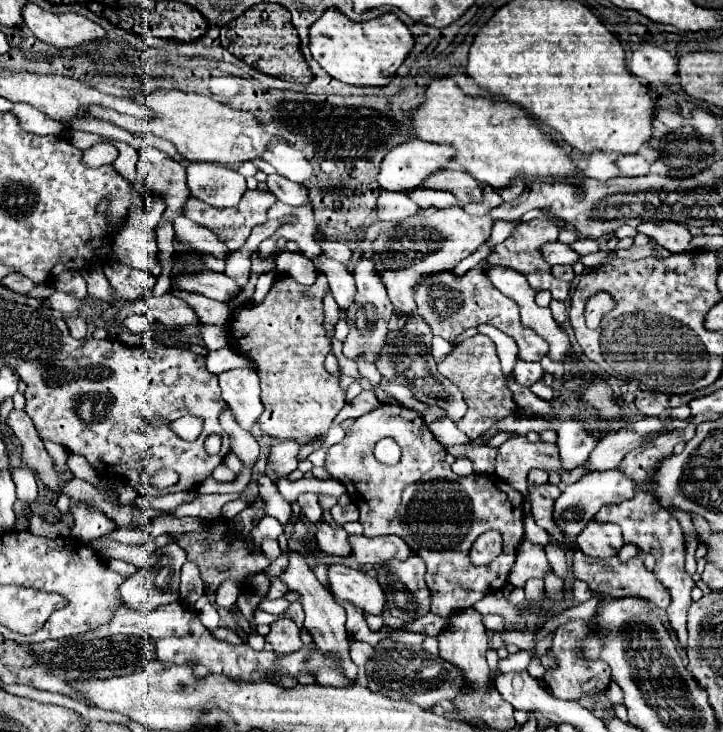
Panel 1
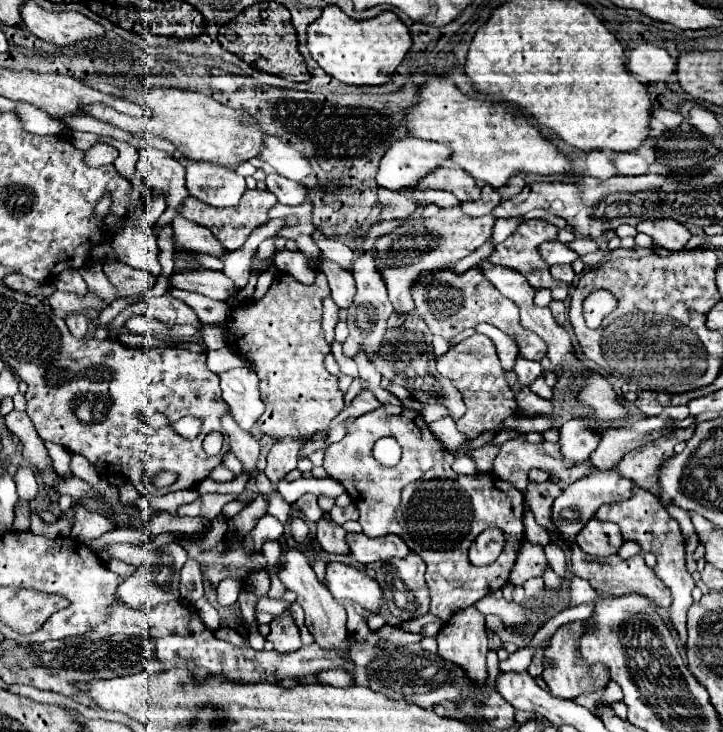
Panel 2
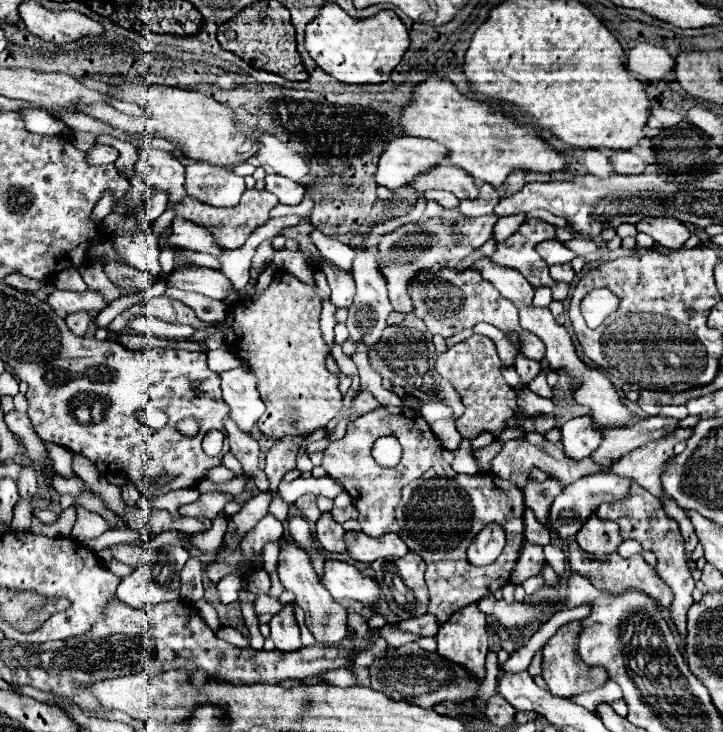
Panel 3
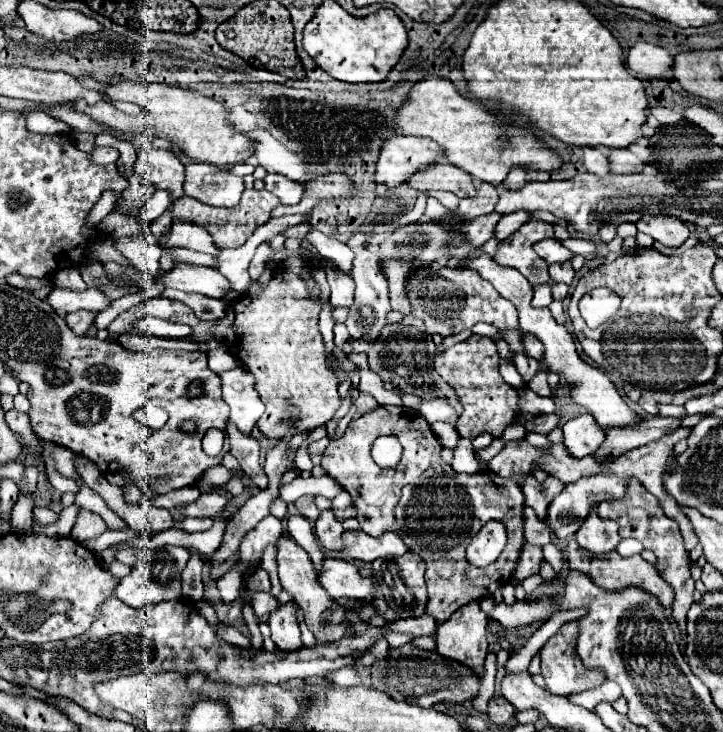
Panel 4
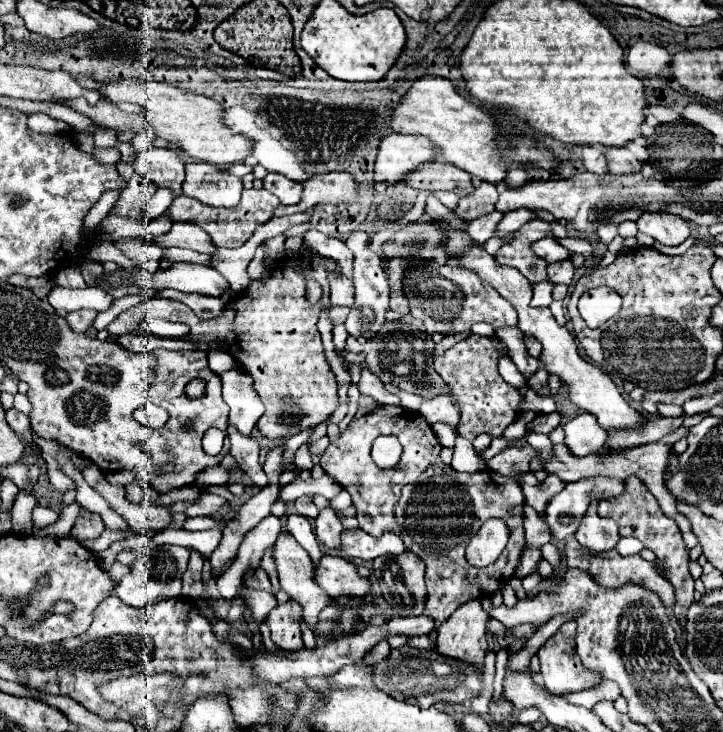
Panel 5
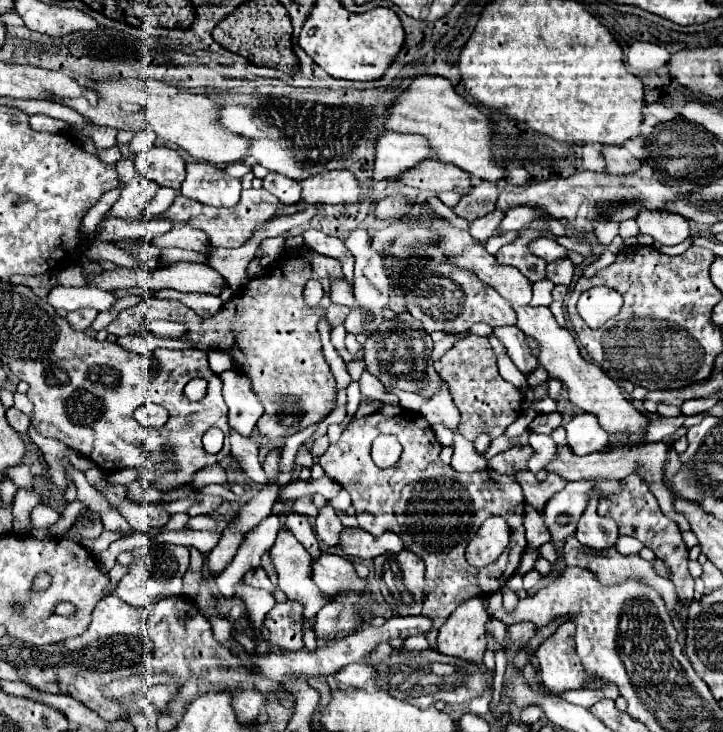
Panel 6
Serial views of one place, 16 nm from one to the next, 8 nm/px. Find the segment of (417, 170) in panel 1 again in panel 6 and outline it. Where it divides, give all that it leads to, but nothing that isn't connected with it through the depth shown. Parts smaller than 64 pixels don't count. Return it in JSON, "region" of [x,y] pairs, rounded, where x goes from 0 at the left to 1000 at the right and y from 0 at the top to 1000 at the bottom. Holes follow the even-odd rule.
{"region":[[[537,180],[523,189],[517,246],[550,246],[559,235],[570,232],[573,224],[603,216],[598,199],[586,186]]]}

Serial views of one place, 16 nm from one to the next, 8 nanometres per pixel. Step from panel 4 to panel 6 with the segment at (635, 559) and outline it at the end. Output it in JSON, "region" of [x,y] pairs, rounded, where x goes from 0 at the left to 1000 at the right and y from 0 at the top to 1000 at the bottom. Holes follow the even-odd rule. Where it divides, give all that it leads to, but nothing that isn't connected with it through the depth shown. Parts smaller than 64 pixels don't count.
{"region":[[[786,732],[783,735],[783,743],[780,743],[780,765],[786,773],[799,773],[799,776],[808,776],[808,779],[816,779],[827,787],[827,792],[833,798],[858,798],[863,795],[866,790],[877,790],[877,792],[891,792],[896,801],[902,801],[907,809],[913,809],[913,814],[918,817],[921,822],[921,831],[932,833],[938,820],[935,820],[935,803],[932,798],[924,792],[924,790],[916,790],[907,784],[902,768],[893,768],[888,765],[882,757],[874,757],[874,760],[860,760],[852,749],[844,749],[844,751],[835,751],[835,754],[819,754],[816,749],[805,749],[805,743],[794,735],[794,732]]]}

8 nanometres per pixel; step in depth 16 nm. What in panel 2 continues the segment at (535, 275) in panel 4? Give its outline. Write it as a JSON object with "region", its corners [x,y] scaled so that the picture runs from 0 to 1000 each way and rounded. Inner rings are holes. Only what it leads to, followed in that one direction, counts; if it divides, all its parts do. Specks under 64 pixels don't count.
{"region":[[[741,298],[741,301],[722,303],[722,306],[708,317],[705,325],[700,325],[694,333],[689,333],[689,336],[683,339],[683,344],[678,347],[675,355],[678,355],[680,361],[692,361],[692,363],[703,363],[703,366],[716,369],[719,374],[728,377],[728,383],[733,385],[733,391],[736,391],[739,396],[758,393],[758,396],[763,396],[763,407],[769,407],[769,410],[783,410],[788,388],[763,380],[763,377],[761,377],[761,363],[758,363],[758,358],[752,358],[750,350],[747,350],[747,344],[744,344],[744,336],[747,336],[747,333],[763,331],[763,328],[769,328],[769,322],[772,322],[772,311],[769,311],[766,306],[761,306],[758,301],[752,301],[752,298]]]}

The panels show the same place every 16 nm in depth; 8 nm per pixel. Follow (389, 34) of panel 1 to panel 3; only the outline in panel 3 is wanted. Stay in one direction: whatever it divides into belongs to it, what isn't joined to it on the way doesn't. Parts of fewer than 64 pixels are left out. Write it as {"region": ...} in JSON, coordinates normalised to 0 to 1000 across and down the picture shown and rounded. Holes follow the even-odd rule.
{"region":[[[454,3],[443,11],[443,22],[423,38],[423,66],[437,87],[470,112],[528,115],[537,112],[539,98],[545,98],[567,66],[567,49],[542,14],[528,14],[506,27],[490,27],[470,8]]]}

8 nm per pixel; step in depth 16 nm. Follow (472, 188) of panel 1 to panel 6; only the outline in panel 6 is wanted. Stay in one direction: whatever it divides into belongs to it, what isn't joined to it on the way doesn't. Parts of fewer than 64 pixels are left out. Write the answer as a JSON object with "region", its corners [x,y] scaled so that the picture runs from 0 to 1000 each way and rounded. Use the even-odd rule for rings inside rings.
{"region":[[[589,219],[578,224],[575,230],[564,232],[559,243],[553,243],[550,249],[559,254],[570,254],[578,260],[595,260],[595,262],[625,260],[636,268],[645,268],[653,262],[653,249],[650,249],[647,235],[625,224],[611,224],[606,219]]]}

